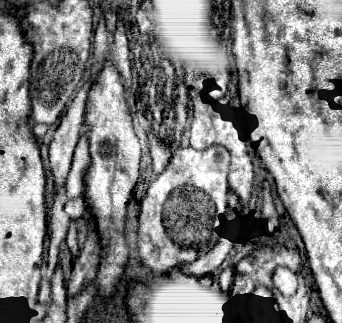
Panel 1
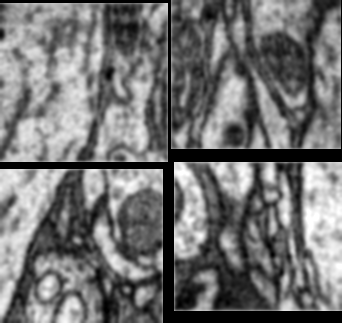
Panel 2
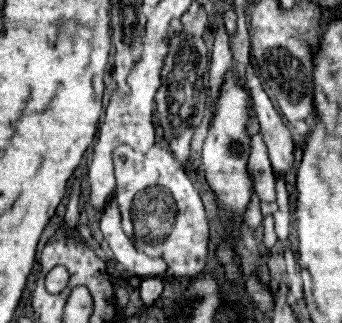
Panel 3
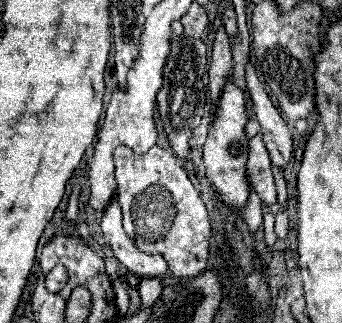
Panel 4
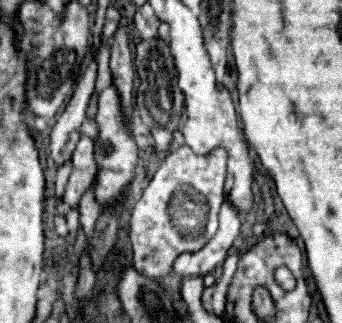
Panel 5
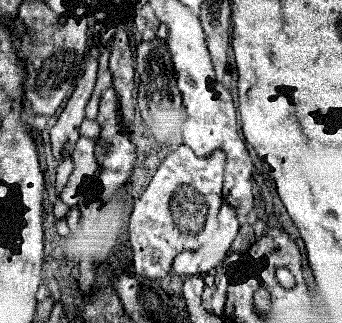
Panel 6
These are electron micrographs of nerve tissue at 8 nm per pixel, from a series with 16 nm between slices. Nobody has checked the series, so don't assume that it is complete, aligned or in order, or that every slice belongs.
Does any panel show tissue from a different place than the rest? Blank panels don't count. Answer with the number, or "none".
none

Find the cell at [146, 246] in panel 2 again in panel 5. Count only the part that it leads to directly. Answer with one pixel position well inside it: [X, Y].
[178, 215]

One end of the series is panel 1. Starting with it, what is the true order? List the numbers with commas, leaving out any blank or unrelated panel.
1, 2, 3, 4, 5, 6

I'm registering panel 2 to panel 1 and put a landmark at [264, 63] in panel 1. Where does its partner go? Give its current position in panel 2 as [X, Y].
[74, 65]

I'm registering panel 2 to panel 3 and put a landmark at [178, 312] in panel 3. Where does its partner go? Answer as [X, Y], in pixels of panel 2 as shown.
[181, 299]

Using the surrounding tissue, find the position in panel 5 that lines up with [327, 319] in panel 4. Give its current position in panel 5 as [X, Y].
[14, 319]

